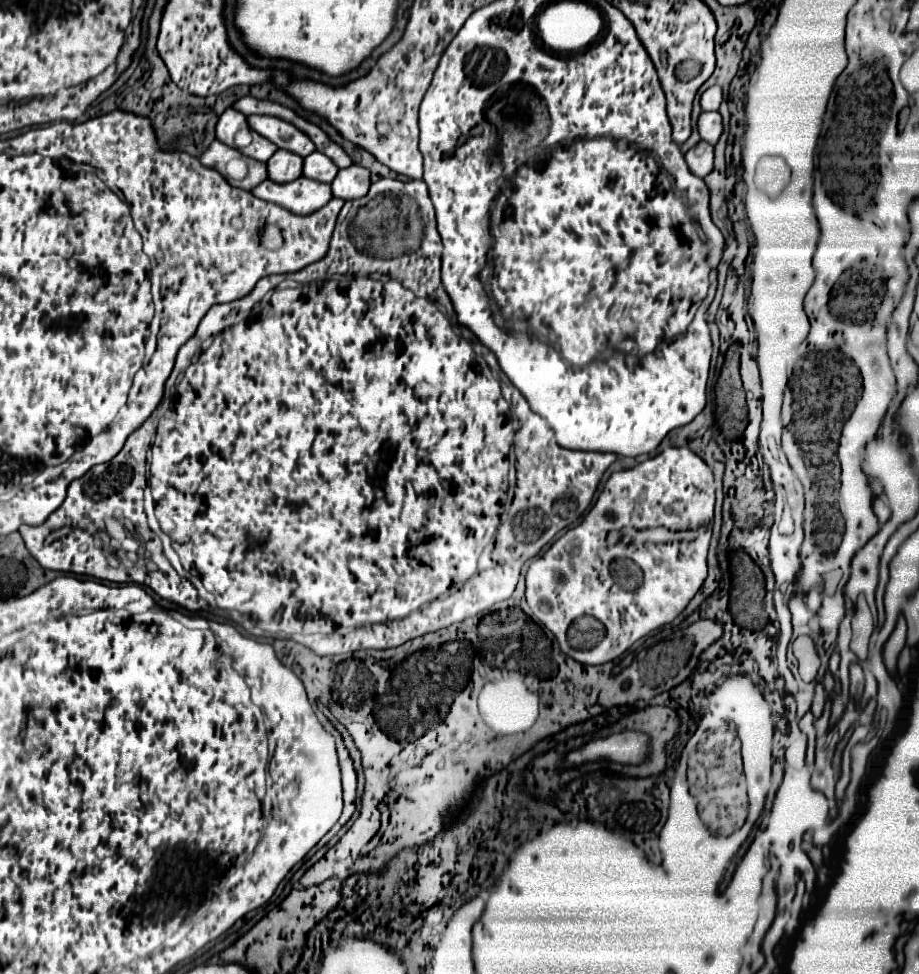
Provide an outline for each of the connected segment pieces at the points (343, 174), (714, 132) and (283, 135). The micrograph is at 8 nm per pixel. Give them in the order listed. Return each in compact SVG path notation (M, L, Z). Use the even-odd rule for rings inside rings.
M351 165L337 173L331 187L333 187L333 197L341 197L345 201L365 197L365 193L371 187L371 173L361 165Z
M701 113L699 123L697 123L699 135L703 141L707 143L717 143L721 133L723 133L723 123L721 123L721 115L719 113Z
M253 115L253 117L247 117L247 121L251 129L255 129L259 135L273 141L279 149L297 153L301 157L307 157L315 151L313 141L303 131L299 131L295 125L283 119L269 117L269 115Z

